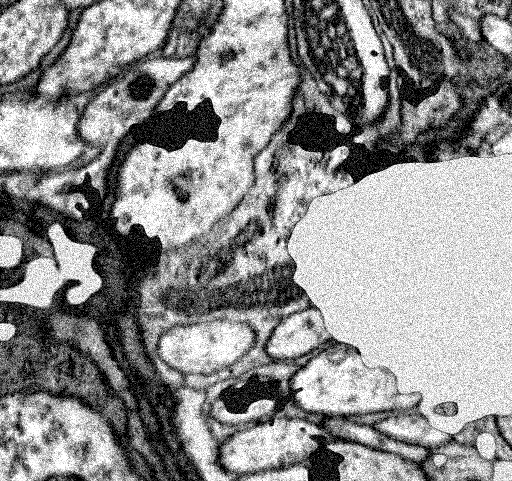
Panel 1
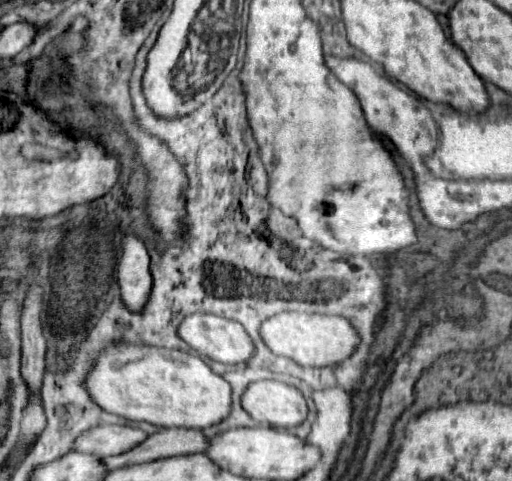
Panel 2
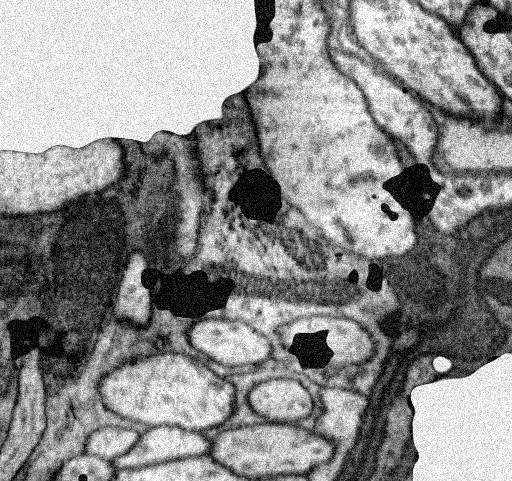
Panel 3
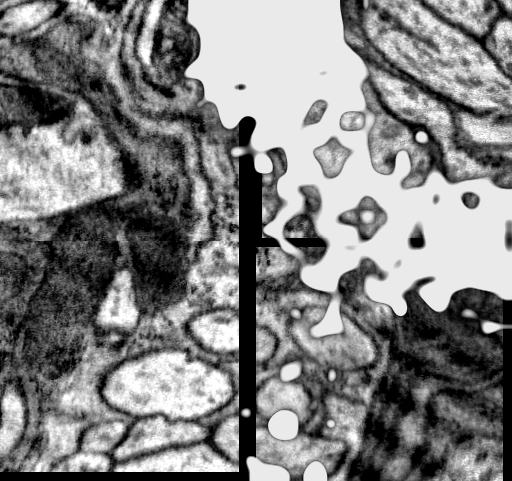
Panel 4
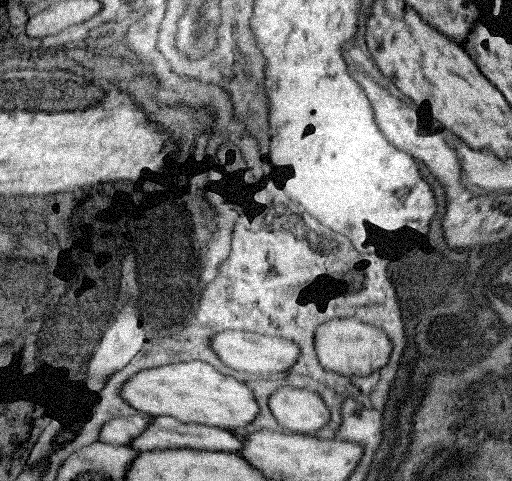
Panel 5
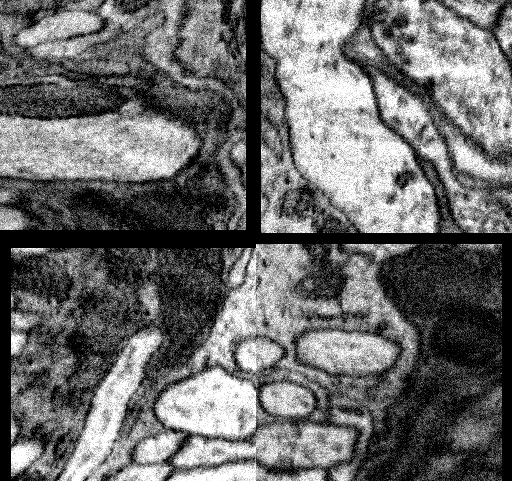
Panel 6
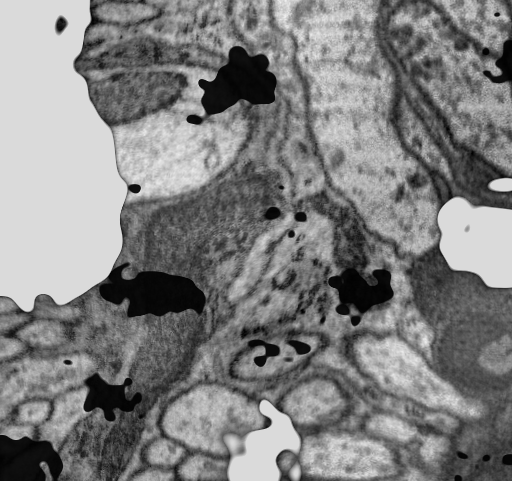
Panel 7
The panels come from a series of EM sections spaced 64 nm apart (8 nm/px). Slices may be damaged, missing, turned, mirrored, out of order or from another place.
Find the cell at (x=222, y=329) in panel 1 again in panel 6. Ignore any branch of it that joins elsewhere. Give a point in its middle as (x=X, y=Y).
(x=336, y=353)

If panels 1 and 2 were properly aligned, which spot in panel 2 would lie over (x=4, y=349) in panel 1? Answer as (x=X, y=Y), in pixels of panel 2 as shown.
(x=509, y=346)

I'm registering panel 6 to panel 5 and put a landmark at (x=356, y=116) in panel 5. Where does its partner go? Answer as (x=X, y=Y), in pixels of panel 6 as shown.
(x=354, y=99)

